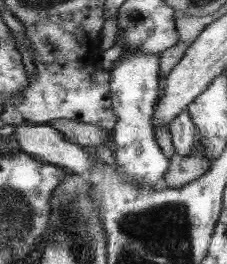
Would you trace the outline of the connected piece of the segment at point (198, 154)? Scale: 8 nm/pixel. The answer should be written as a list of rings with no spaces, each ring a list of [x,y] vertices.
[[[198,134],[192,154],[180,156],[174,153],[170,157],[170,166],[168,166],[163,180],[168,188],[179,188],[204,175],[210,166]]]

